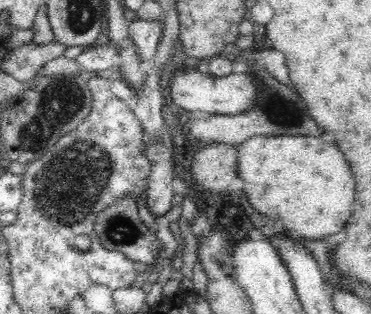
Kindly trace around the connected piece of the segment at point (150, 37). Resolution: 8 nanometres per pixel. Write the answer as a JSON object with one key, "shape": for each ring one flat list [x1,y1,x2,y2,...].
{"shape":[[164,19,154,21,133,21,128,23,130,38,136,45,138,61,152,59,158,49,164,31]]}

